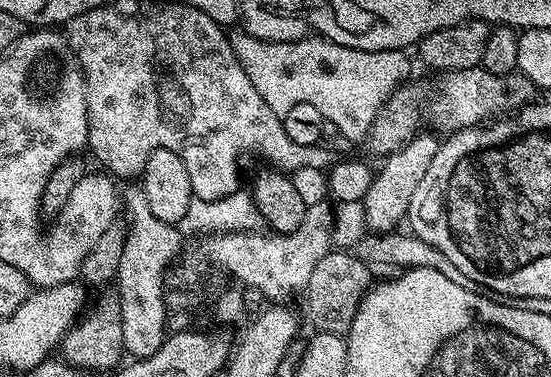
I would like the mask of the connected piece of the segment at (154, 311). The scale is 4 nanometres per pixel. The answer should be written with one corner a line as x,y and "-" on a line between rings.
139,184
129,185
132,186
122,193
122,213
123,216
124,213
128,216
128,221
126,220
122,261
118,263
114,289
119,296
122,311
124,352
129,358
139,359
154,355
154,351
162,347
169,328
168,309
164,306
164,272
173,268
172,260
180,249
181,234
177,226
162,223
162,219
157,219
150,212
146,195

